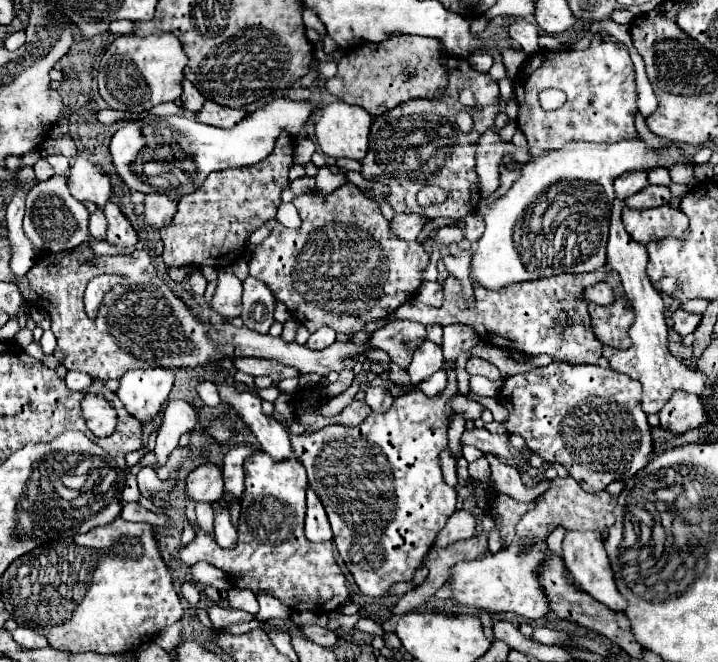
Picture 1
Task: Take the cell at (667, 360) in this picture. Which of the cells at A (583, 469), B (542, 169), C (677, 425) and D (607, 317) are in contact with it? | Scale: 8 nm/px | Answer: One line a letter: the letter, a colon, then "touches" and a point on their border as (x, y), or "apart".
A: touches (635, 380)
B: touches (608, 231)
C: touches (674, 394)
D: touches (628, 331)

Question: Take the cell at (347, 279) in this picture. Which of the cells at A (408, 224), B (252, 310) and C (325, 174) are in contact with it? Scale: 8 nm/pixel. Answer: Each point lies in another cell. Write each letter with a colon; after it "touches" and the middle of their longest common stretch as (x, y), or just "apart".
A: touches (398, 236)
B: touches (265, 284)
C: touches (331, 192)

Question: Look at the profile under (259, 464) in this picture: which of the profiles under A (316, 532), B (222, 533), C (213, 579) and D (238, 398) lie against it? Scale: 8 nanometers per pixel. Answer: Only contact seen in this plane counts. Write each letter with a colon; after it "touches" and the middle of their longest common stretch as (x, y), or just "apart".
A: touches (304, 521)
B: touches (228, 548)
C: touches (215, 566)
D: touches (274, 458)

